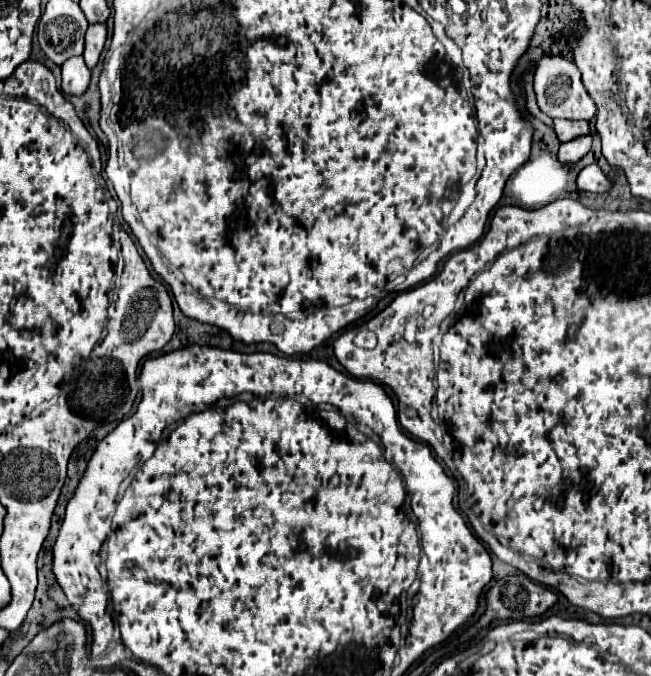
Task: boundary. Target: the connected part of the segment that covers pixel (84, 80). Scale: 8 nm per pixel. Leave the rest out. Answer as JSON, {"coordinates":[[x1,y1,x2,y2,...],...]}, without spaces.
{"coordinates":[[82,56,68,58,62,64,62,90,66,94,82,94,90,82,90,68]]}

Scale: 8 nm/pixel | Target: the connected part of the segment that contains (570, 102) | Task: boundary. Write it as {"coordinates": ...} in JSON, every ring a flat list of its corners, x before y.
{"coordinates":[[544,54,538,60,538,68,534,74,534,92,538,98,538,106,550,118,572,118,572,120,590,120,596,114,594,100,588,96,582,74,572,60,562,54]]}

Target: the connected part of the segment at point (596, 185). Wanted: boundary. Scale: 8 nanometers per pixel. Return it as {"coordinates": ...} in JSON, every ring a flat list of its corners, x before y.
{"coordinates":[[590,164,578,174,578,188,584,192,606,192,610,186,610,180,604,176,598,164]]}

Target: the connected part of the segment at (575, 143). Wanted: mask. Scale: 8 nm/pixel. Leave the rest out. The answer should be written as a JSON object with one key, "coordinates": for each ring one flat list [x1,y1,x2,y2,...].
{"coordinates":[[584,134,584,136,578,136,570,142,564,142,560,144,560,150,558,150,558,160,560,162,578,162,592,146,592,138,590,134]]}

